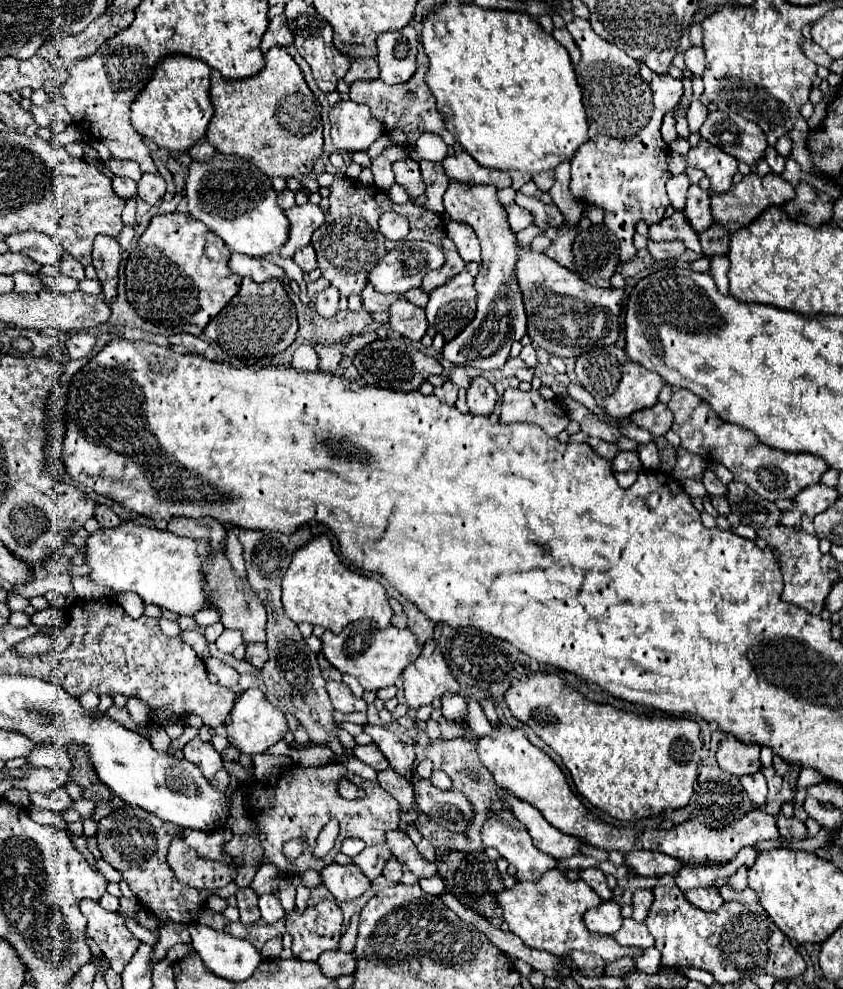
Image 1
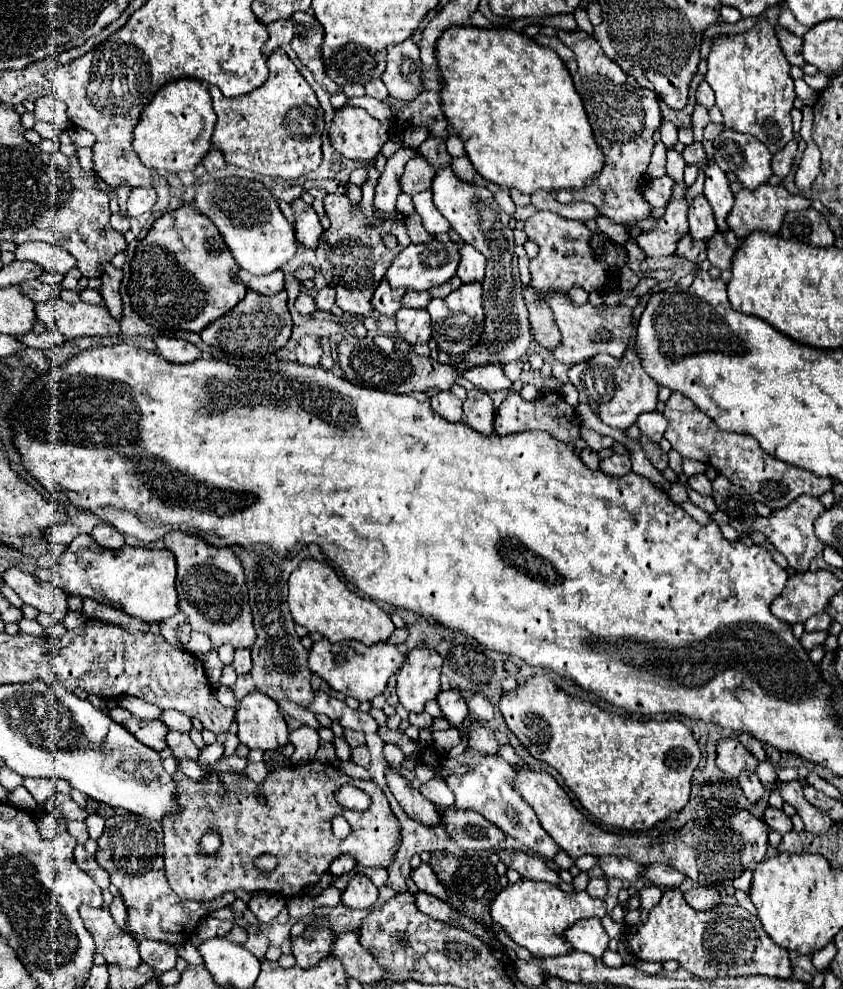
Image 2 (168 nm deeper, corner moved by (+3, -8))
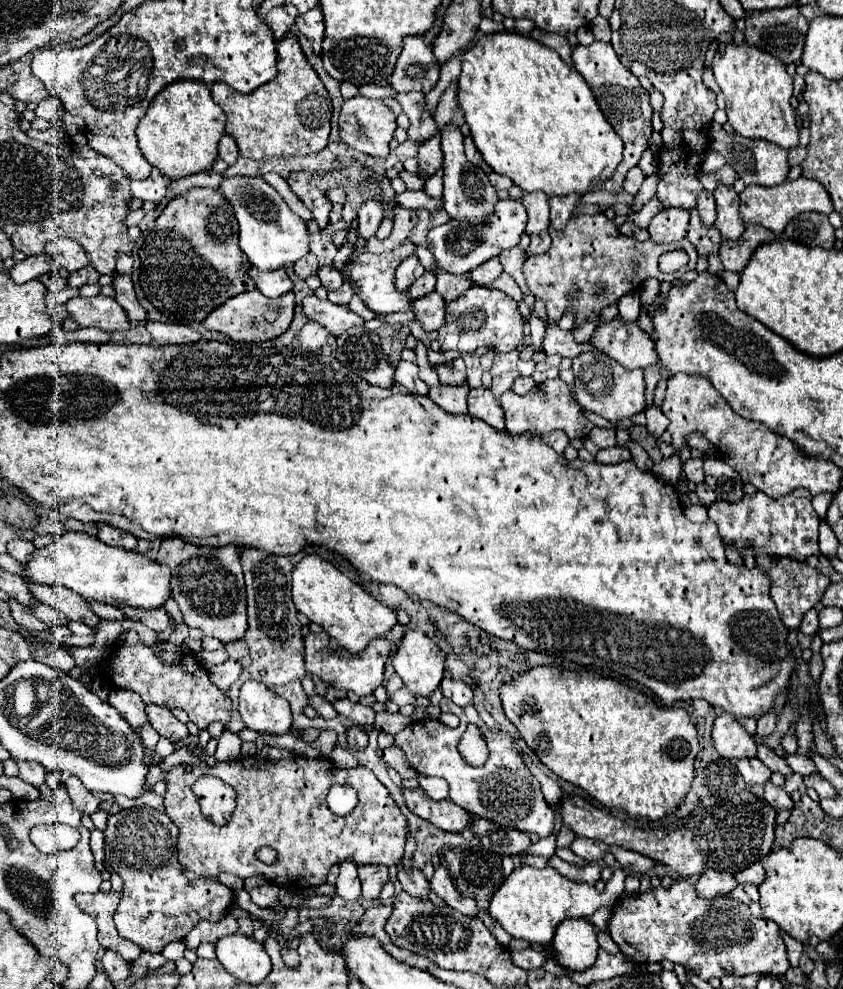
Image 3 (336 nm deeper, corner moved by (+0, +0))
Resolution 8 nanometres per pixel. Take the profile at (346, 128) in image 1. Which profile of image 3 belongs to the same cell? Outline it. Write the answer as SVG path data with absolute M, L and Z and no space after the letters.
M356 96L344 102L340 116L356 116L354 124L342 126L342 140L368 156L386 158L396 130L396 114L382 102Z

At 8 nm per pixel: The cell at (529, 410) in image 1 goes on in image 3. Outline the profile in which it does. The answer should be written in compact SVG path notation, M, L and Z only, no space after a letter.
M560 378L536 384L526 396L518 396L512 390L508 390L508 392L502 394L500 402L502 402L502 408L504 408L506 430L512 436L526 434L526 432L548 434L552 430L562 430L570 440L574 440L574 438L584 440L590 434L590 430L594 428L594 424L582 414L576 400L572 398L568 384L564 380L560 380Z

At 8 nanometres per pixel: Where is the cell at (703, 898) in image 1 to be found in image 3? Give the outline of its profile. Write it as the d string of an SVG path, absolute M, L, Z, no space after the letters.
M706 868L696 882L696 890L702 898L724 896L724 894L732 892L736 886L738 886L738 882L730 872L720 872L714 868Z

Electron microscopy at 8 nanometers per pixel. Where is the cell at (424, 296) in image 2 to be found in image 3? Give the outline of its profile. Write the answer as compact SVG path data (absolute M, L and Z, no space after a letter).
M426 272L418 280L414 280L414 284L410 286L408 294L410 294L412 300L416 300L416 298L422 298L422 296L434 292L434 286L436 286L436 274L434 272Z

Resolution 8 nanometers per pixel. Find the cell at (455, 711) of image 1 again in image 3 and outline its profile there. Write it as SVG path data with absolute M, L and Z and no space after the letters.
M444 678L440 684L440 690L446 698L450 698L452 702L456 702L458 706L466 706L472 702L472 688L460 680L452 680L452 678Z

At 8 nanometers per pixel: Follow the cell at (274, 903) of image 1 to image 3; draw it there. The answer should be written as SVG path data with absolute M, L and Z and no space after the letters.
M262 884L258 888L252 888L250 890L250 896L252 896L252 902L260 908L270 908L270 906L278 906L278 886L276 884Z

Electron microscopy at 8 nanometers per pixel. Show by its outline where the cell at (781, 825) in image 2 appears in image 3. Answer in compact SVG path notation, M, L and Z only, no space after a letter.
M770 780L766 782L766 788L764 788L764 800L774 806L776 810L782 810L782 808L792 808L794 802L792 798L786 794L786 790L782 786L774 786Z

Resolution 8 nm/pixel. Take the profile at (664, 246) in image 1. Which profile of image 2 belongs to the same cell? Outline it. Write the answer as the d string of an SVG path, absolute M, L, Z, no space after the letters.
M685 236L683 240L679 240L675 254L679 258L689 260L689 262L701 264L707 258L707 254L705 254L705 242L695 242L695 240L691 240L691 236Z

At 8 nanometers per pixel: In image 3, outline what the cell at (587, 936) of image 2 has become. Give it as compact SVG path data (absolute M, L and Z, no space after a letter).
M570 918L558 924L550 946L554 960L570 972L582 972L590 968L600 950L596 934L598 932L594 924L584 918Z

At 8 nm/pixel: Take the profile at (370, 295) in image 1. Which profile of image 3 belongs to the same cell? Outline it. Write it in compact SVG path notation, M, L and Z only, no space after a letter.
M410 254L396 270L396 288L400 292L406 292L410 288L410 284L420 278L424 274L424 266L420 264L416 254Z

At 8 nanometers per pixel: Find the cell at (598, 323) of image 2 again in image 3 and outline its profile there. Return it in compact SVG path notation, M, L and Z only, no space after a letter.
M614 318L612 322L600 324L596 334L590 340L592 346L618 360L626 370L646 368L658 362L654 342L646 332L640 330L638 322L620 322Z

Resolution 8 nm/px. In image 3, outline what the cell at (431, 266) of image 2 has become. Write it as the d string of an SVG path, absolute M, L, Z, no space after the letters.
M504 198L498 200L498 204L494 206L494 212L488 216L486 226L470 224L466 220L450 220L430 230L428 242L432 254L438 260L438 268L452 274L464 274L474 270L482 262L498 256L502 250L514 248L520 242L524 228L526 228L526 210L522 202L518 198Z

